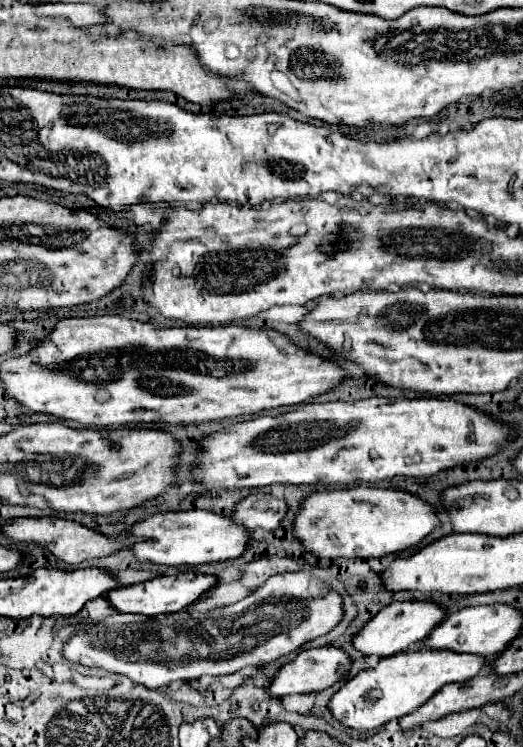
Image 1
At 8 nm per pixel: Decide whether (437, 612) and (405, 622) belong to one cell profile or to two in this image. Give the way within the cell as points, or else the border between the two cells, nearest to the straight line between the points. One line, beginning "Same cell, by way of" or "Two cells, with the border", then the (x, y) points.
Same cell, by way of (421, 615)

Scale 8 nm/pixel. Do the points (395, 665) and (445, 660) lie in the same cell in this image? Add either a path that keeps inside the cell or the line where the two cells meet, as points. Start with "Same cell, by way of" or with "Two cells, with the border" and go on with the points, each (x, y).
Same cell, by way of (397, 667), (412, 665)

